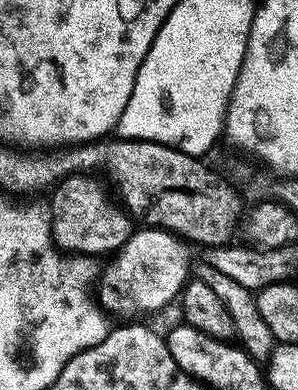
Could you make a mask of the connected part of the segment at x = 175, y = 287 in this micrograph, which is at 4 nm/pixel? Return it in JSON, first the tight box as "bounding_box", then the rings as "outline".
{"bounding_box":[100,229,192,320],"outline":[[[137,229],[119,250],[100,278],[100,306],[117,314],[120,320],[136,320],[139,314],[152,314],[179,299],[192,270],[189,243],[167,230]]]}

